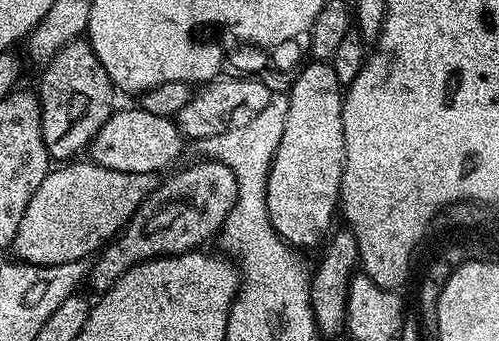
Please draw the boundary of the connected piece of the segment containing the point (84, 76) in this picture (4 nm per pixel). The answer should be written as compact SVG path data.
M84 37L63 44L63 48L44 63L42 70L45 71L41 74L39 97L43 144L50 159L57 161L58 158L58 163L65 164L88 147L95 132L99 132L99 128L103 128L105 121L113 115L115 87L103 64L99 64L99 56L95 56L91 44Z

